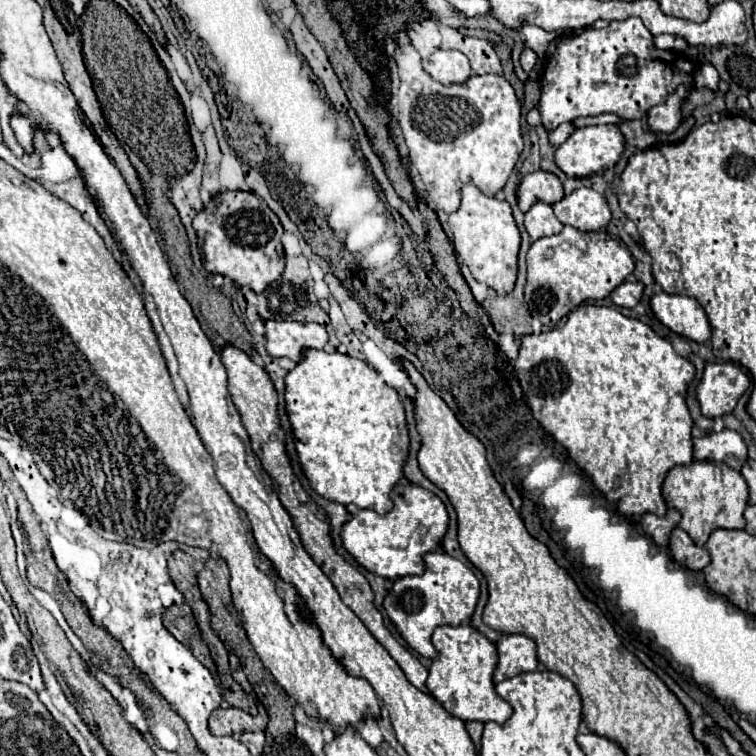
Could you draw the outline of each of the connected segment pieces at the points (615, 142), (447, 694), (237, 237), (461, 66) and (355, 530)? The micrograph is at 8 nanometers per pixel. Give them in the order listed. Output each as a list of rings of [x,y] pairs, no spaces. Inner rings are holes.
[[[589,125],[577,127],[565,143],[561,143],[555,151],[557,167],[569,177],[589,177],[589,175],[603,175],[607,169],[615,167],[621,159],[625,147],[625,139],[617,125]]]
[[[441,625],[433,631],[431,637],[435,649],[439,651],[437,659],[429,667],[429,677],[425,681],[429,695],[453,717],[461,721],[495,721],[505,723],[513,709],[507,701],[503,701],[495,693],[493,671],[497,665],[497,649],[495,645],[471,625]]]
[[[223,191],[215,195],[195,217],[193,229],[197,233],[203,267],[209,273],[219,273],[233,279],[241,287],[249,287],[255,293],[263,293],[267,285],[281,277],[285,267],[281,235],[283,227],[277,215],[255,193],[247,191]]]
[[[437,49],[421,61],[423,69],[439,83],[463,83],[471,75],[469,59],[457,49]]]
[[[413,483],[395,485],[391,501],[393,509],[385,515],[379,515],[371,509],[361,509],[357,515],[345,521],[341,527],[341,541],[347,553],[367,571],[395,581],[405,575],[423,573],[423,555],[435,551],[441,545],[449,515],[443,501],[435,493]]]

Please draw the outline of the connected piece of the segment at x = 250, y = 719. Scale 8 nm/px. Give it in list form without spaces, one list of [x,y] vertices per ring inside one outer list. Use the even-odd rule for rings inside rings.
[[[258,704],[257,715],[249,715],[235,707],[219,707],[209,717],[209,729],[213,735],[239,735],[245,731],[265,731],[267,727],[267,712]]]

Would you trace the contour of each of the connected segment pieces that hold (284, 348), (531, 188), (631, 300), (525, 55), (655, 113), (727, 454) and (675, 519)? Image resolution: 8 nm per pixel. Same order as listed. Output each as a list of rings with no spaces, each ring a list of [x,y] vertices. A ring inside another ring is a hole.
[[[265,321],[265,347],[271,357],[289,357],[299,363],[305,349],[323,349],[325,343],[327,331],[317,323]]]
[[[535,171],[521,179],[517,185],[517,201],[519,209],[525,213],[535,201],[541,203],[557,203],[563,199],[563,185],[557,179],[557,175],[547,171]]]
[[[625,281],[619,287],[613,289],[613,293],[609,295],[609,299],[617,305],[617,307],[629,307],[633,309],[643,293],[643,283],[639,281]]]
[[[523,47],[523,51],[521,51],[521,67],[529,73],[529,71],[533,69],[535,63],[537,63],[537,55],[535,55],[535,51],[529,49],[529,47]]]
[[[679,85],[663,105],[653,107],[647,113],[647,129],[651,133],[673,133],[681,121],[681,105],[687,99],[689,89]]]
[[[723,429],[721,433],[705,433],[693,441],[693,459],[721,461],[733,469],[741,469],[747,461],[747,447],[739,433]]]
[[[669,509],[667,515],[663,515],[663,517],[657,517],[657,515],[653,515],[653,513],[647,513],[647,515],[643,515],[643,519],[641,519],[641,527],[643,527],[643,531],[645,531],[647,535],[653,537],[653,541],[655,541],[657,545],[665,547],[665,545],[669,543],[671,531],[673,531],[675,525],[679,523],[679,519],[681,519],[681,515],[679,515],[677,509]]]

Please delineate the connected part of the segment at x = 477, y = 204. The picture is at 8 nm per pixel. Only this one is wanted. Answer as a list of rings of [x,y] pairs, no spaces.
[[[475,185],[461,187],[461,207],[449,215],[447,225],[453,233],[453,247],[463,263],[469,267],[475,281],[485,283],[497,295],[513,291],[517,279],[517,253],[521,235],[515,225],[511,207],[507,201],[483,195]]]

